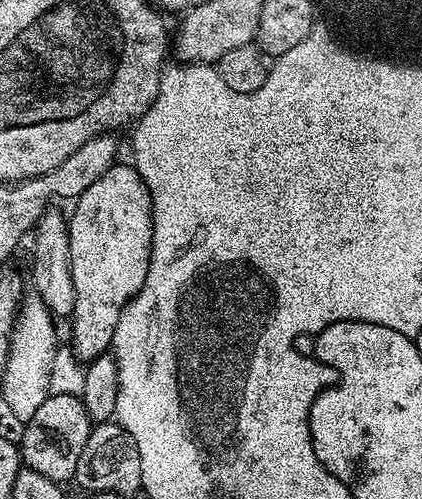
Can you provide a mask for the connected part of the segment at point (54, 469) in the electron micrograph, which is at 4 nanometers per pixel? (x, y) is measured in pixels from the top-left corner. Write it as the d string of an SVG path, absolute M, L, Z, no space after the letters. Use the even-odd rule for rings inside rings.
M48 394L41 408L37 408L22 427L23 439L17 442L22 465L33 472L41 472L41 476L54 482L70 483L77 472L77 460L81 460L81 451L85 448L85 440L89 440L92 425L82 397Z

